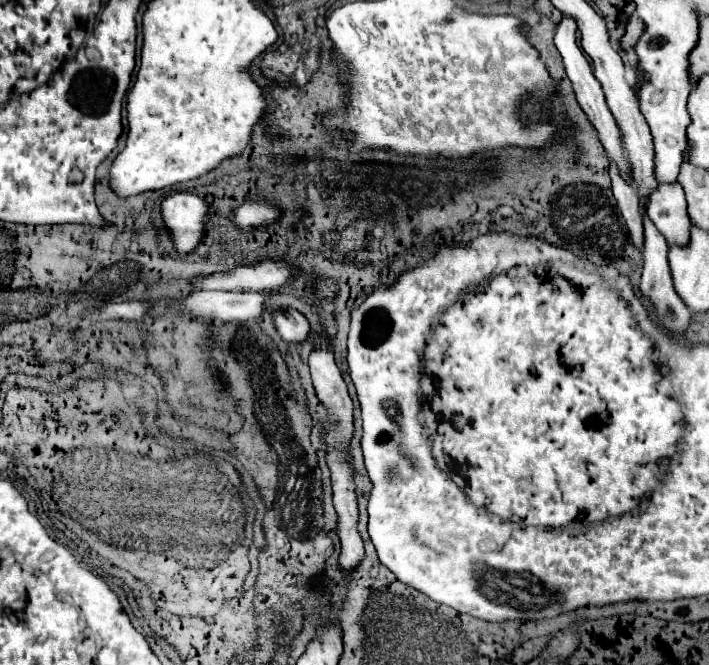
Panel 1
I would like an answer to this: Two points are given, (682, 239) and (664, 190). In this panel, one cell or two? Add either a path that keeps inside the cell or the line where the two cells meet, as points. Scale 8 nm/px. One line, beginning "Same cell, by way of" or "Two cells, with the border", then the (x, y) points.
Same cell, by way of (676, 215)

